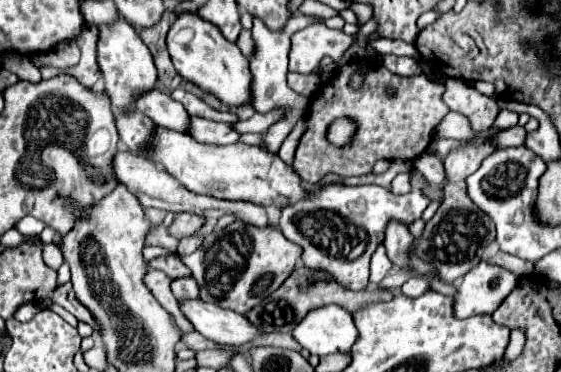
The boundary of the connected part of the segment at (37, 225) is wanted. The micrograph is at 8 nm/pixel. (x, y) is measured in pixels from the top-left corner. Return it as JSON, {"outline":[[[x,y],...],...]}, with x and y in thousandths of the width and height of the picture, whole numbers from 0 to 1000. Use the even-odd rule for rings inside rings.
{"outline":[[[41,589],[41,594],[34,594],[34,621],[41,626],[41,632],[59,632],[59,637],[70,637],[73,632],[73,621],[80,616],[84,605],[77,599],[77,594],[62,594],[62,589],[52,589],[52,599]]]}

